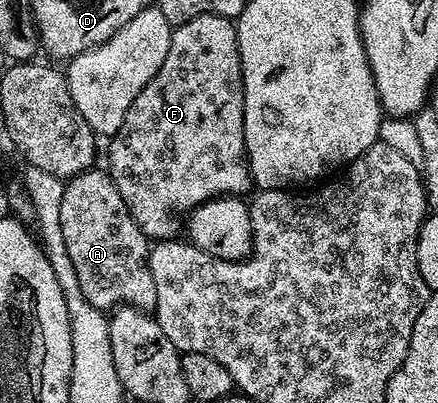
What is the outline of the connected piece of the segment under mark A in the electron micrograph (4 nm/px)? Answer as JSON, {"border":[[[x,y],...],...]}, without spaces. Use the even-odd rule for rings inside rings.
{"border":[[[90,168],[65,182],[63,205],[59,211],[59,224],[63,224],[63,244],[67,244],[67,256],[75,264],[75,276],[79,276],[79,288],[91,305],[109,312],[118,306],[133,306],[136,310],[155,311],[155,280],[151,280],[149,267],[150,239],[135,224],[119,188],[104,169]]]}

